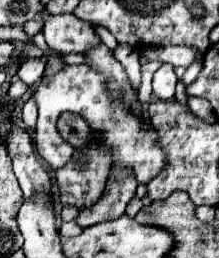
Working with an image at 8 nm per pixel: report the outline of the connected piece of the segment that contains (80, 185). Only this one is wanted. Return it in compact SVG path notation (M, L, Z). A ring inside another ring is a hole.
M63 114L59 118L59 132L75 148L75 154L73 154L69 166L65 166L65 170L57 172L59 200L63 206L69 204L69 206L75 206L79 210L89 208L103 194L105 180L109 176L109 152L103 150L101 138L93 136L93 132L89 130L89 124L83 118L79 118L77 114Z

